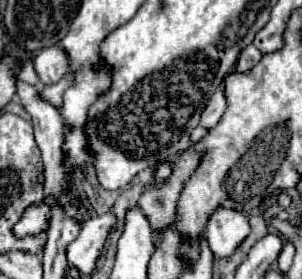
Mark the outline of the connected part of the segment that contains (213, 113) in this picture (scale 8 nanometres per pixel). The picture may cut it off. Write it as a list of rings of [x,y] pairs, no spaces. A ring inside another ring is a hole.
[[[219,87],[219,89],[213,93],[213,97],[209,99],[209,103],[207,103],[205,111],[201,113],[201,125],[203,125],[203,127],[207,127],[207,129],[215,127],[215,125],[219,123],[219,119],[223,117],[225,109],[227,109],[227,99],[225,99],[223,89]]]

